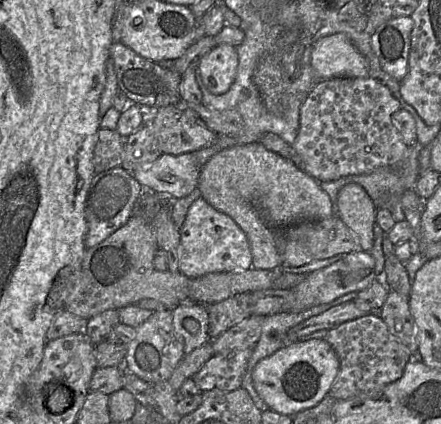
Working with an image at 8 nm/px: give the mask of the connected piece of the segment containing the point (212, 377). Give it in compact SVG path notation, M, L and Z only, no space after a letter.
M244 349L233 350L229 354L214 354L192 378L201 391L241 388L252 352Z

